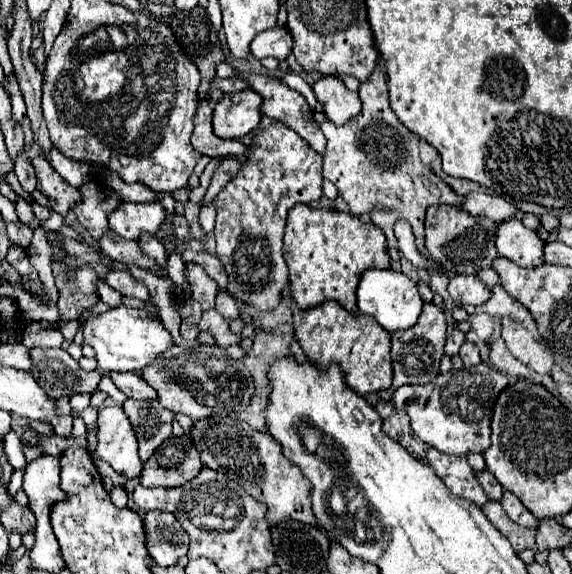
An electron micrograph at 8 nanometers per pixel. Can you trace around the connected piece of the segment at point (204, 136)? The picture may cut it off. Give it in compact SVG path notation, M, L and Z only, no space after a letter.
M198 100L198 110L194 116L194 132L192 132L192 146L196 152L206 156L246 156L248 148L242 140L224 140L218 138L212 130L212 108L208 100Z

